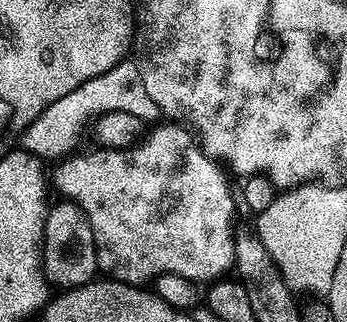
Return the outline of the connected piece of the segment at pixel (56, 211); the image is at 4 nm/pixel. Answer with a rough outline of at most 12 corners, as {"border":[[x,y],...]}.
{"border":[[70,200],[47,210],[43,278],[61,290],[93,282],[95,238]]}

